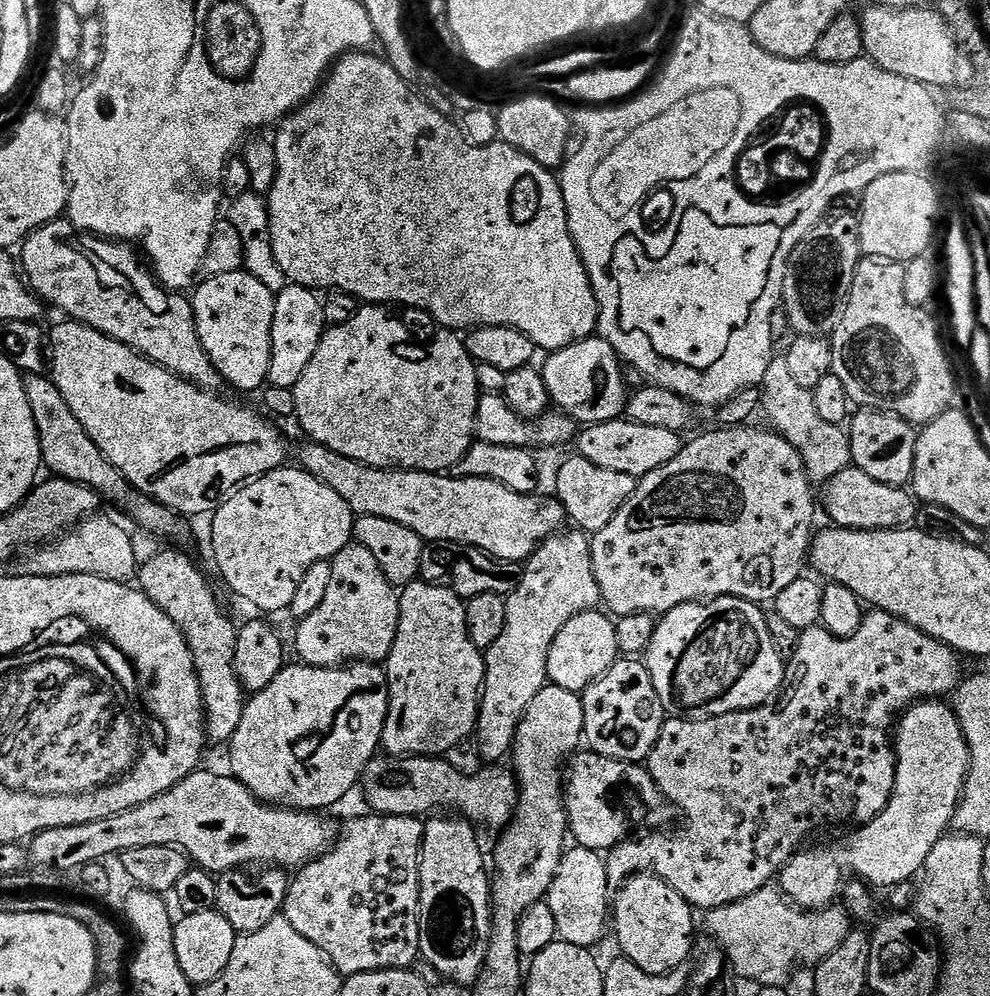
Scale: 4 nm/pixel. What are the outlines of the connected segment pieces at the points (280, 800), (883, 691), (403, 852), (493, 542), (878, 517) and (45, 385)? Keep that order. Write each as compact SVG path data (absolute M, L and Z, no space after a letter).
M303 662L289 663L265 689L255 693L245 703L242 722L238 722L238 730L232 736L230 749L232 748L231 775L250 790L257 800L264 804L270 804L277 808L291 808L302 812L316 812L324 810L320 808L332 808L339 800L344 800L352 792L352 787L361 783L366 766L373 756L377 755L384 739L384 723L388 717L388 674L379 663L353 662L347 666L338 668L313 668Z
M872 610L865 615L862 626L858 628L858 634L854 634L850 638L838 638L827 632L823 626L807 628L806 631L800 633L800 641L794 652L794 658L787 661L786 664L787 687L782 692L784 701L777 708L772 708L773 706L751 708L705 720L665 719L662 734L658 738L654 750L648 755L646 767L652 775L656 790L661 797L667 803L669 800L674 807L680 808L681 814L684 815L684 825L677 832L670 833L669 836L644 836L641 840L625 838L613 848L607 849L609 889L619 890L630 876L651 874L662 878L662 882L666 882L666 886L678 890L678 894L682 894L682 898L686 903L692 905L693 909L700 911L701 908L701 913L707 914L716 908L730 906L734 902L742 902L742 898L750 898L750 894L758 894L763 888L769 887L779 877L781 870L791 862L793 856L805 847L804 839L811 832L816 832L819 828L840 828L843 824L859 826L878 818L882 814L882 810L886 810L896 785L896 750L893 729L900 717L913 704L944 698L955 692L962 679L960 660L961 657L953 648L922 634L922 630L902 622L902 618L894 618L894 614Z
M368 814L365 820L352 820L342 828L328 851L291 877L282 914L302 938L310 938L310 942L324 952L341 977L380 972L383 968L411 969L417 963L420 956L420 847L424 826L425 821L418 816Z
M308 442L305 445L300 452L299 467L318 478L318 482L330 486L330 490L334 490L334 494L338 494L356 516L390 518L390 522L398 522L398 526L414 530L414 534L418 534L425 542L445 540L453 546L480 549L495 560L524 562L535 554L544 541L556 535L566 524L564 507L552 494L540 496L541 494L515 492L505 484L499 484L497 480L484 480L480 476L372 468L321 444Z
M855 466L847 468L842 474L829 480L823 492L823 511L824 508L828 511L828 516L832 519L829 521L838 528L849 528L850 530L906 528L915 521L918 511L917 501L911 491L886 486L882 482L874 482L870 474L866 474Z
M32 374L25 379L26 399L30 401L30 410L34 414L34 426L38 426L40 439L40 458L45 469L53 477L69 480L75 484L84 484L96 491L97 496L112 504L121 504L128 511L130 519L141 532L149 532L162 542L169 540L169 545L184 546L188 540L189 521L180 513L162 506L156 500L143 496L133 488L128 479L113 466L110 458L94 446L92 439L82 430L82 422L74 418L70 406L62 398L58 386L47 375Z

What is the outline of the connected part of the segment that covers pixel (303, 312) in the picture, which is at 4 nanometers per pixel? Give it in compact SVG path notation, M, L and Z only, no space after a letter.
M289 283L288 287L275 293L275 297L268 384L274 388L293 389L298 378L302 378L302 370L310 366L310 358L314 358L314 350L318 350L318 342L326 331L324 305L313 289L304 288L301 284Z

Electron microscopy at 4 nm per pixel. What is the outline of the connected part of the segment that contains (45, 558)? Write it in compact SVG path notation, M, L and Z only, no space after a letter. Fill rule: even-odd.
M104 514L81 520L67 534L59 537L55 542L49 543L43 550L33 552L36 553L29 560L21 559L19 561L19 564L21 563L19 571L25 576L90 574L119 584L135 581L138 576L132 532L124 529L120 524L115 524L112 520L107 520ZM44 550L45 552L40 552Z

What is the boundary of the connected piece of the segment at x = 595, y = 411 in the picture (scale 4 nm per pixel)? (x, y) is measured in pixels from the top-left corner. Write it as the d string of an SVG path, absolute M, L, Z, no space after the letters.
M590 335L570 346L559 348L547 359L542 364L542 371L549 401L559 411L571 416L577 425L601 424L619 420L625 415L630 395L630 388L624 385L625 369L614 346L610 346L603 336Z

